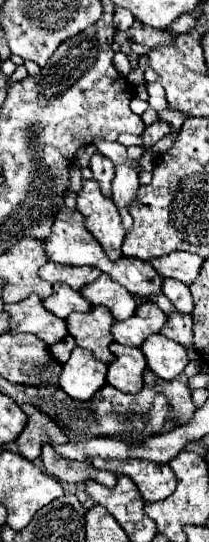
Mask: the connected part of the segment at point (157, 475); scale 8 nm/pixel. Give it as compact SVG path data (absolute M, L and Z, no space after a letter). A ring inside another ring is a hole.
M95 457L93 465L97 469L113 471L115 475L131 477L137 483L137 487L147 503L167 499L175 491L175 485L177 485L175 473L171 471L169 465L157 465L157 463L145 461L145 459L117 461L117 459Z

